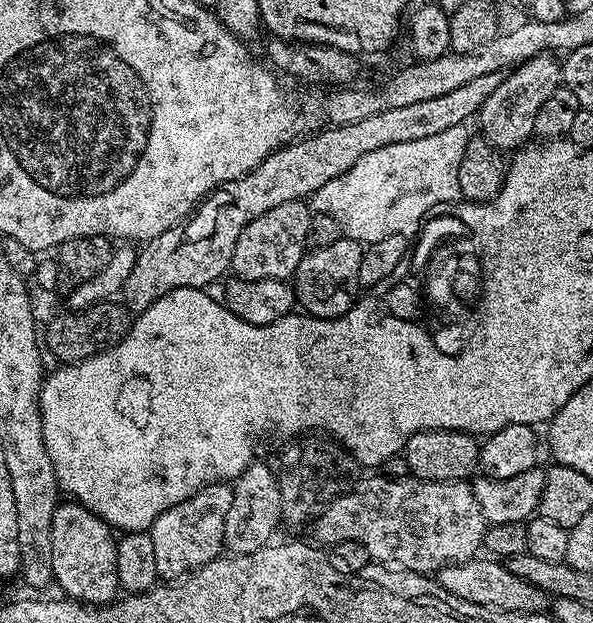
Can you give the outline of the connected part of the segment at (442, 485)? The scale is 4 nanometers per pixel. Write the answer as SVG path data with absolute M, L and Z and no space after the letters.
M383 475L375 476L361 476L351 488L335 497L320 512L314 528L317 537L315 540L321 546L331 547L343 541L353 541L366 547L373 562L425 575L439 574L447 565L460 565L464 561L473 560L479 554L476 552L481 552L486 522L478 507L478 499L474 499L472 494L471 484L459 481L422 481L411 475L400 481L390 481Z

